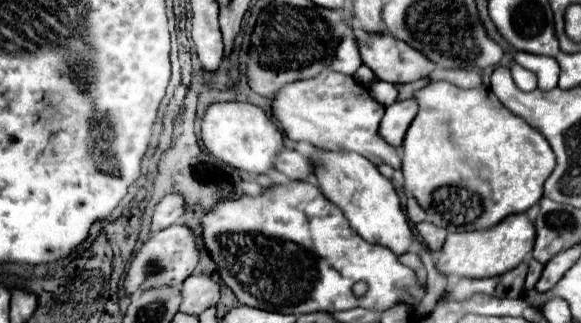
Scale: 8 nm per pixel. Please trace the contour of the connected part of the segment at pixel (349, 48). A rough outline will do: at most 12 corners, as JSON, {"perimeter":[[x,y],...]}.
{"perimeter":[[344,34],[330,68],[354,74],[360,52],[352,34]]}

